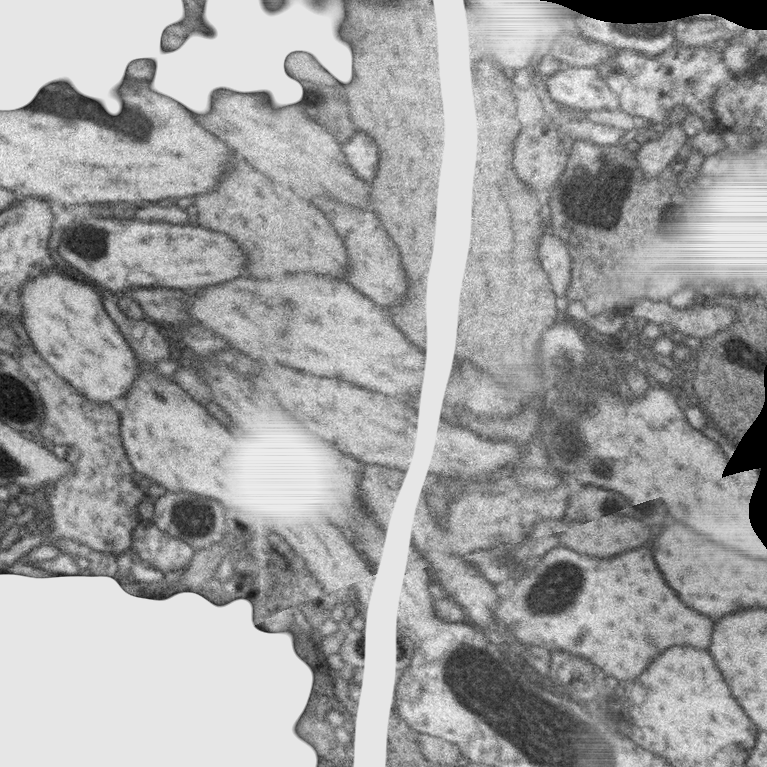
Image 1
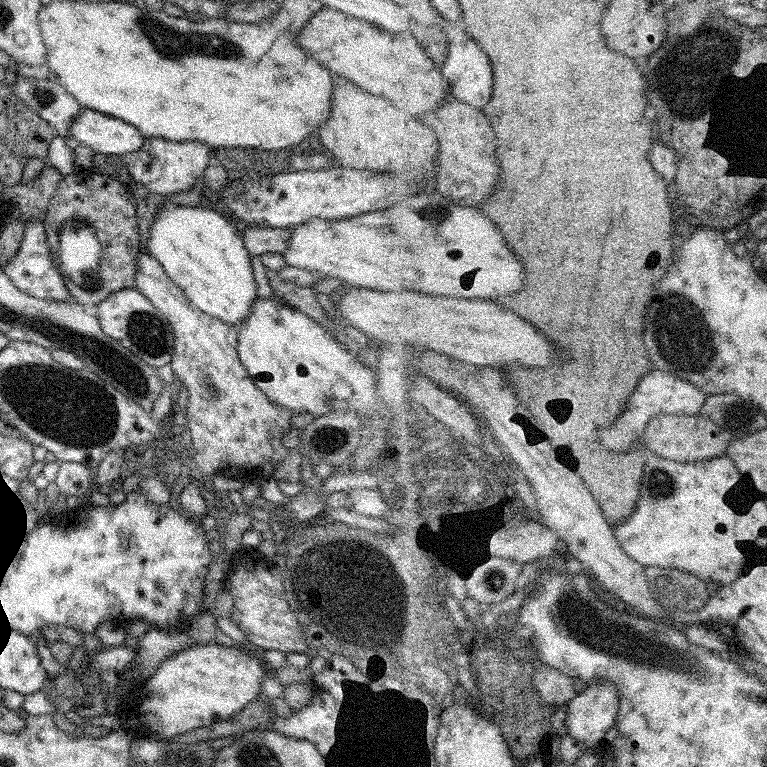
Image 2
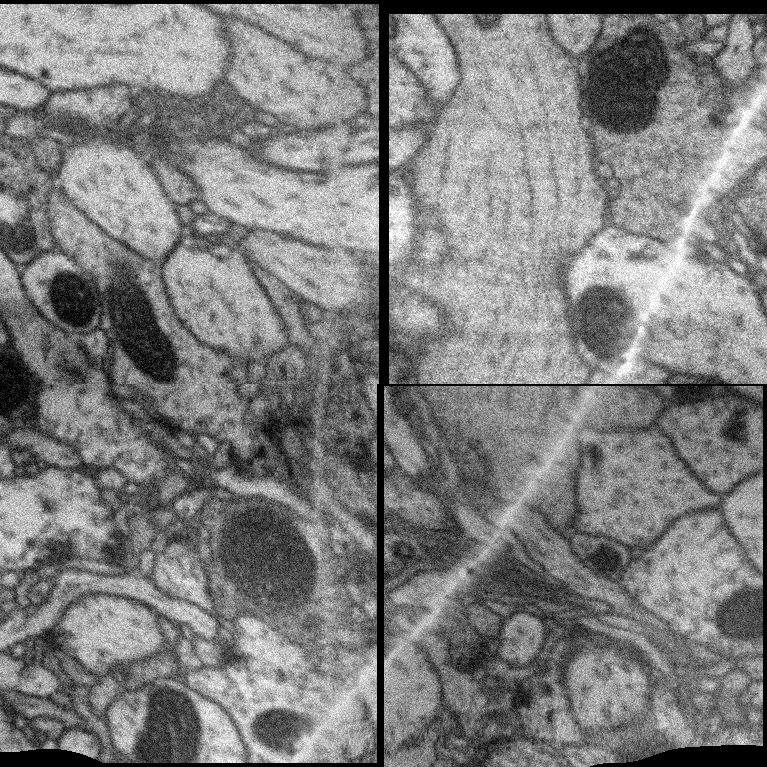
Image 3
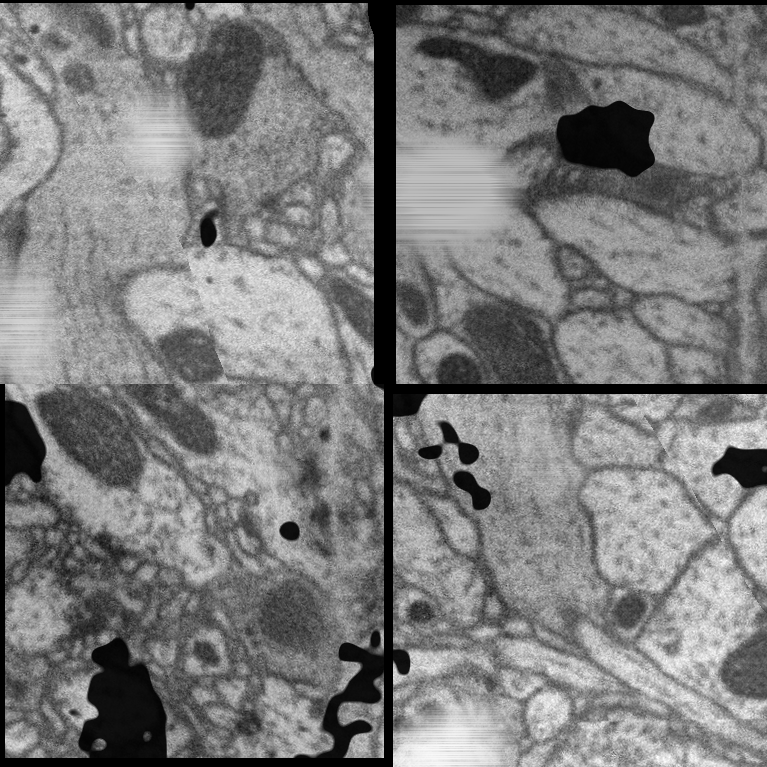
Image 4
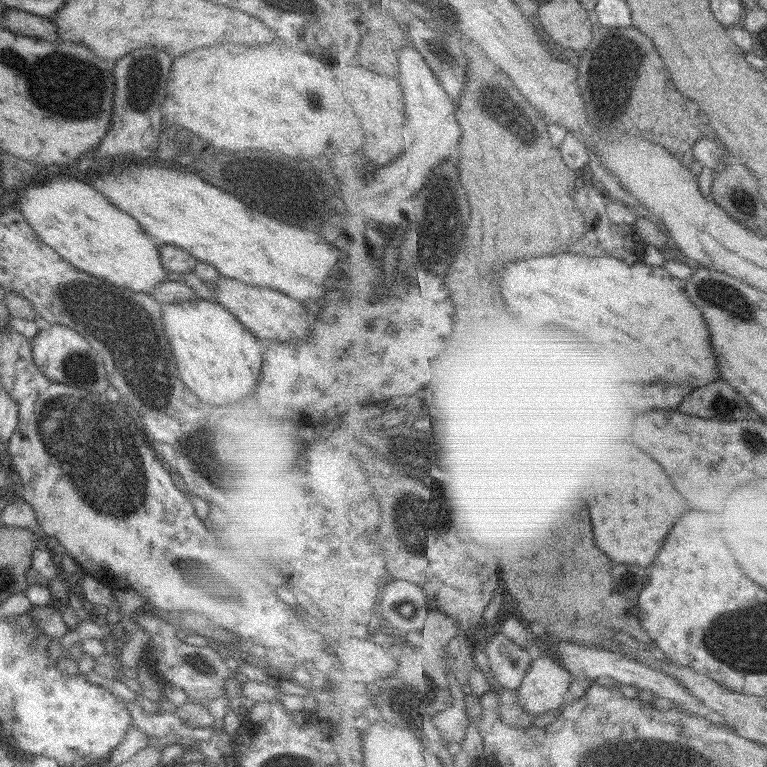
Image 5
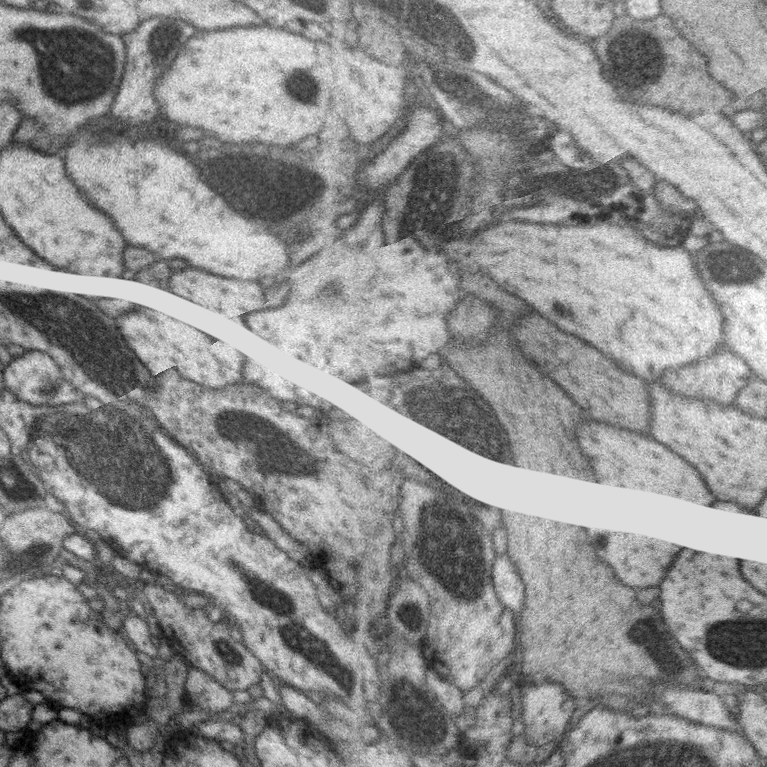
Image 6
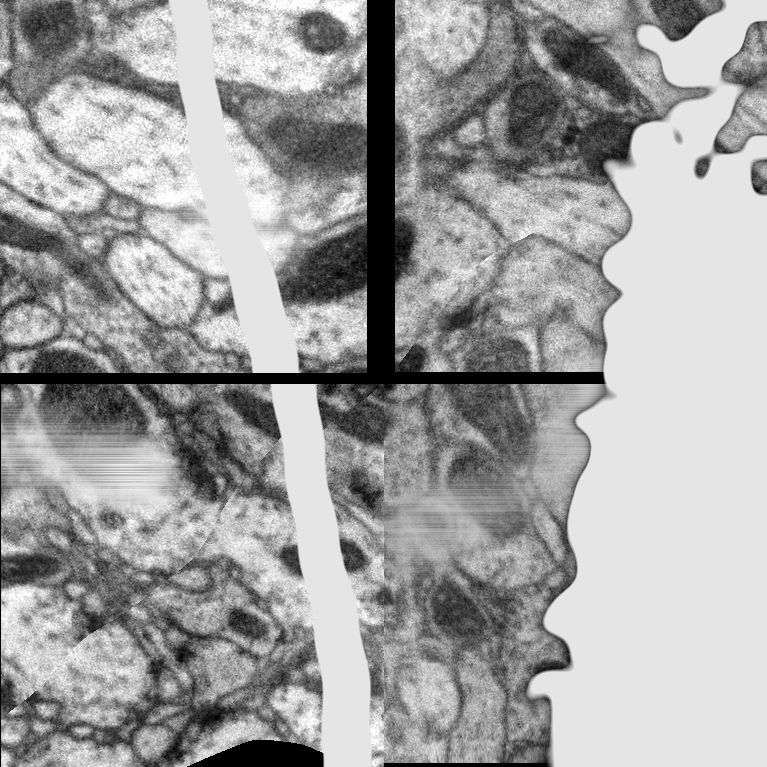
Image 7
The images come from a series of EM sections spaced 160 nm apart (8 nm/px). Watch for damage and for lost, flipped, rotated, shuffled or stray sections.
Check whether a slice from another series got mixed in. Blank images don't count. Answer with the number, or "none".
none

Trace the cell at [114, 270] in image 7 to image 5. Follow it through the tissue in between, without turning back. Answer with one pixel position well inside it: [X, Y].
[214, 357]

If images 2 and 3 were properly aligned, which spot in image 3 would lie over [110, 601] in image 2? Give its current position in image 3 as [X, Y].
[32, 546]

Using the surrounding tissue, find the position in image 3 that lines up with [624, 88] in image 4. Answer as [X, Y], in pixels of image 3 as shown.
[221, 24]

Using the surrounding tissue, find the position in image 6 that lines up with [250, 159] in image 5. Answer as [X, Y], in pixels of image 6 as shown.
[242, 155]

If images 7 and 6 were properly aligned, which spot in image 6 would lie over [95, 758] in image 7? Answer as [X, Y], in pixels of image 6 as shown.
[82, 749]

